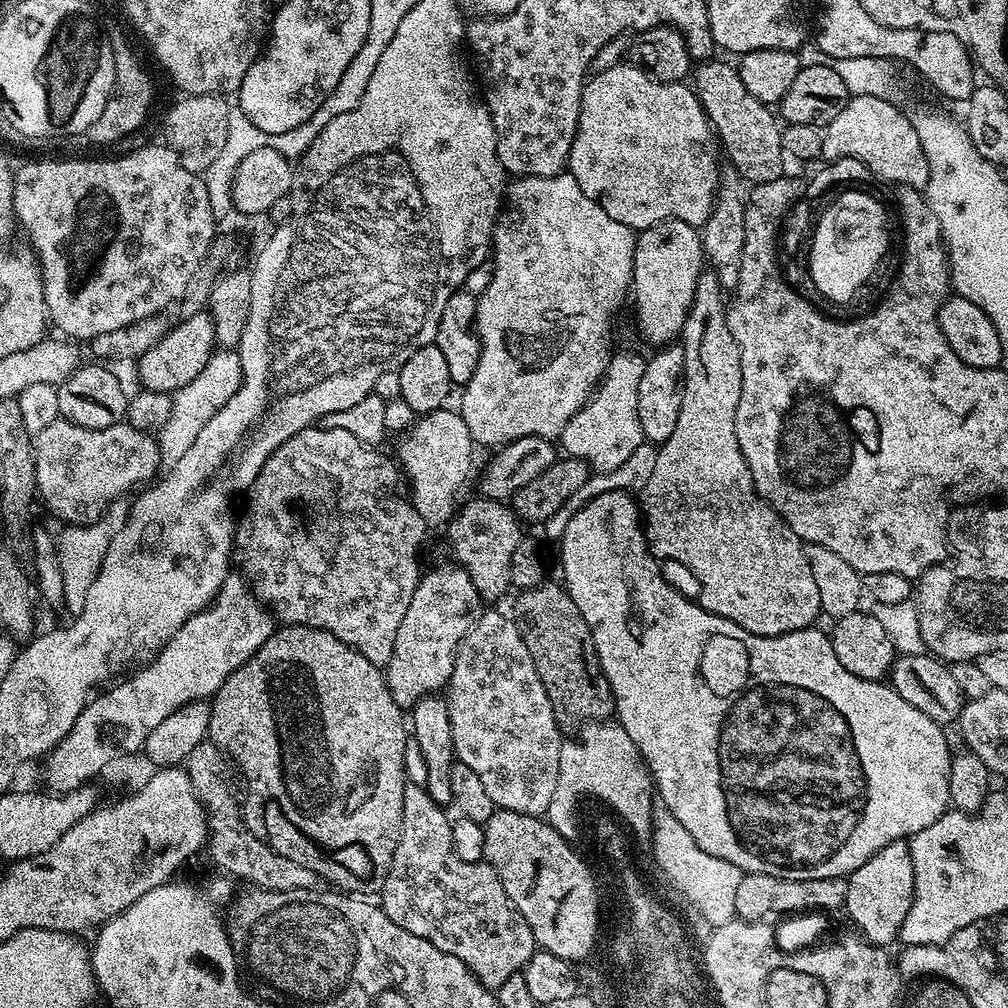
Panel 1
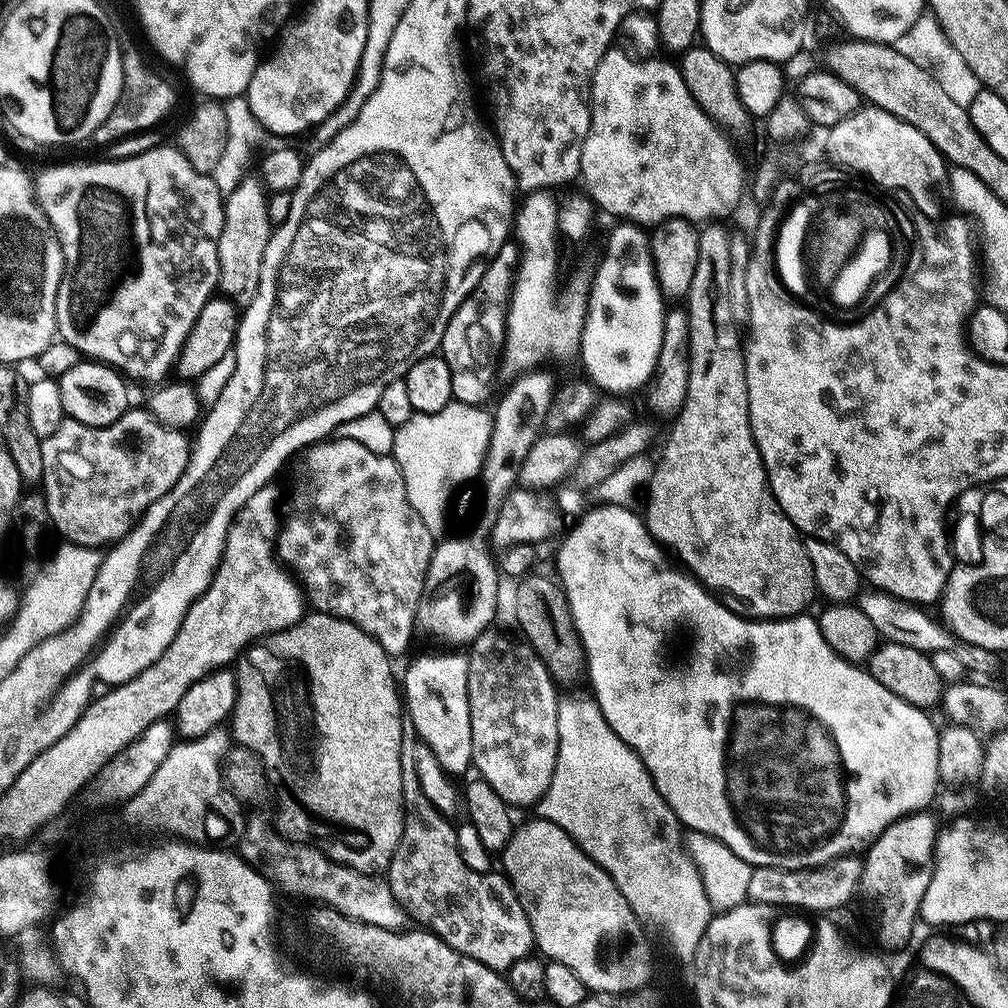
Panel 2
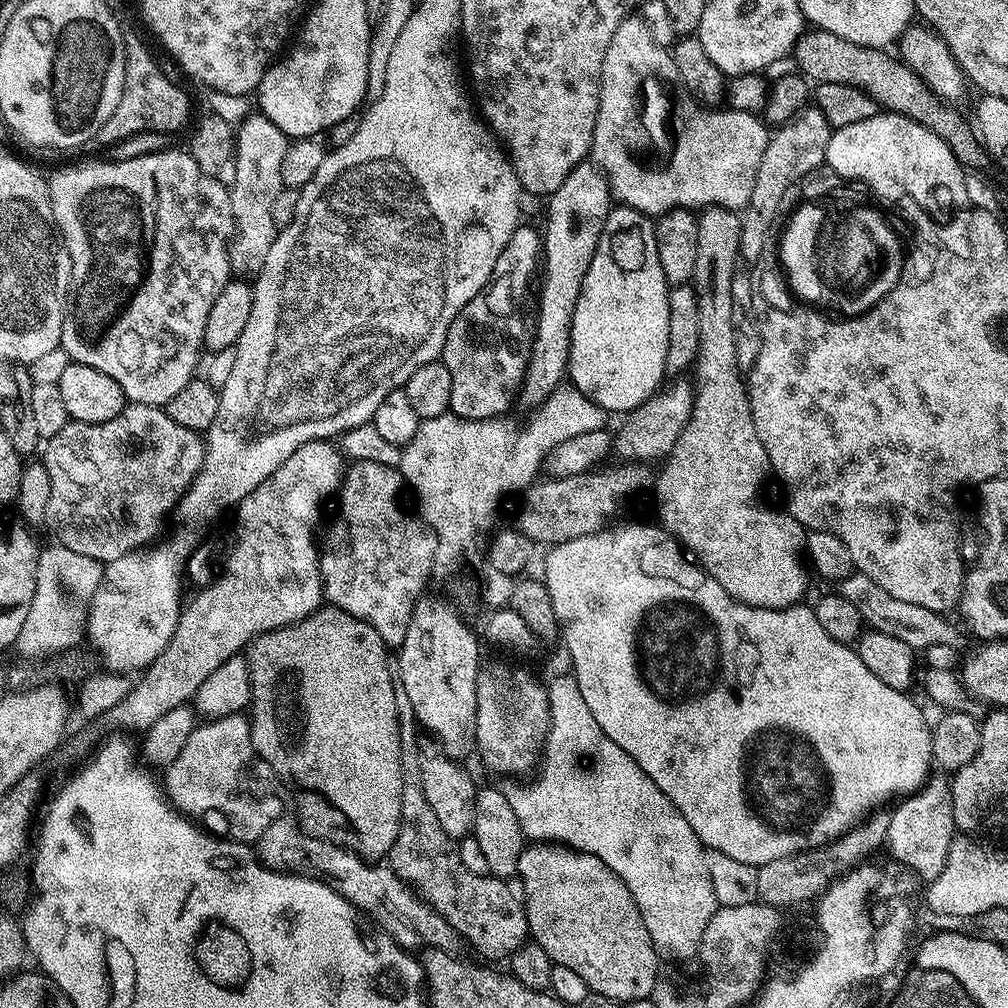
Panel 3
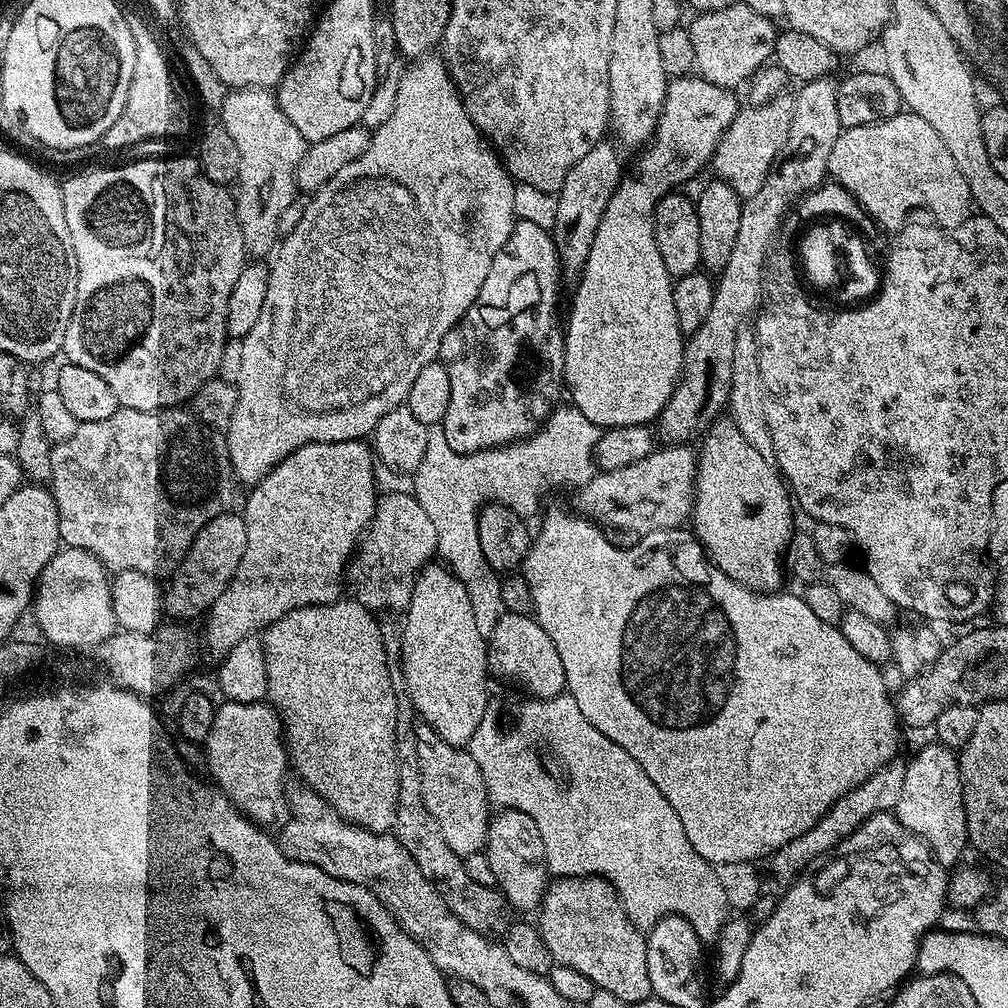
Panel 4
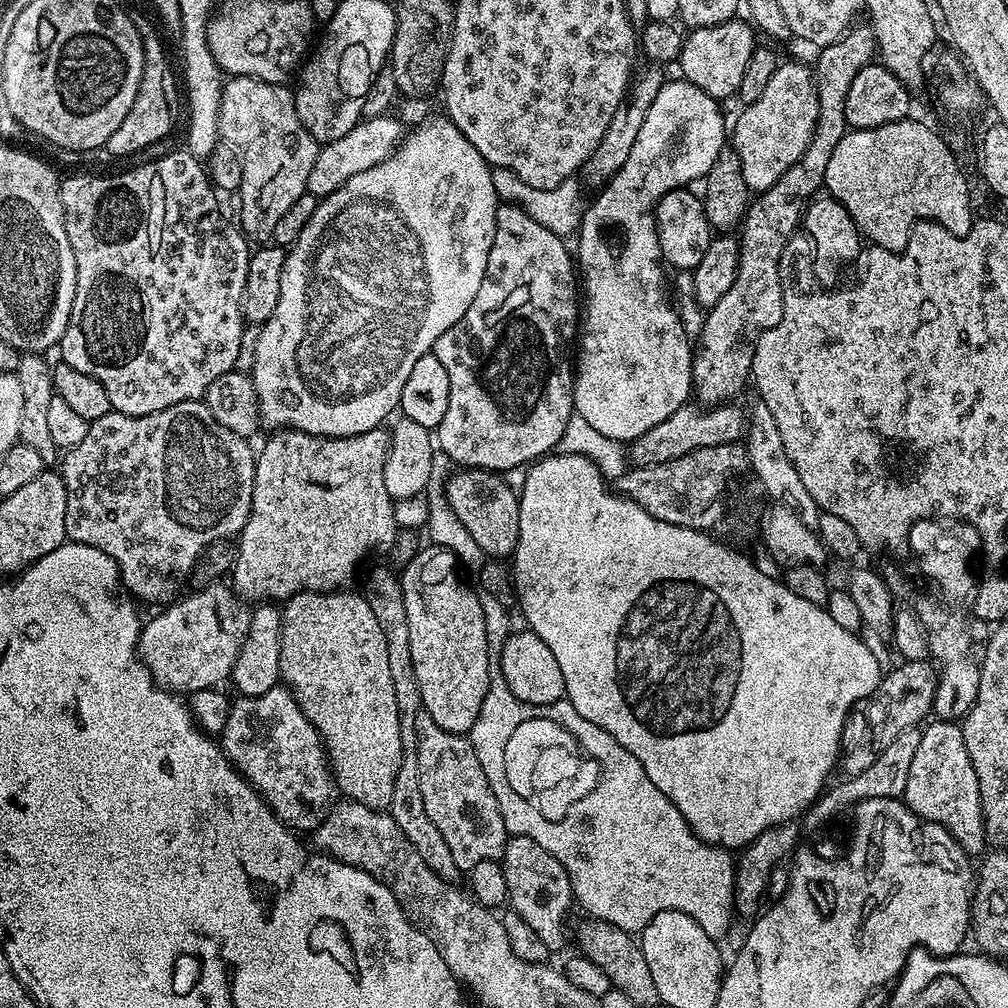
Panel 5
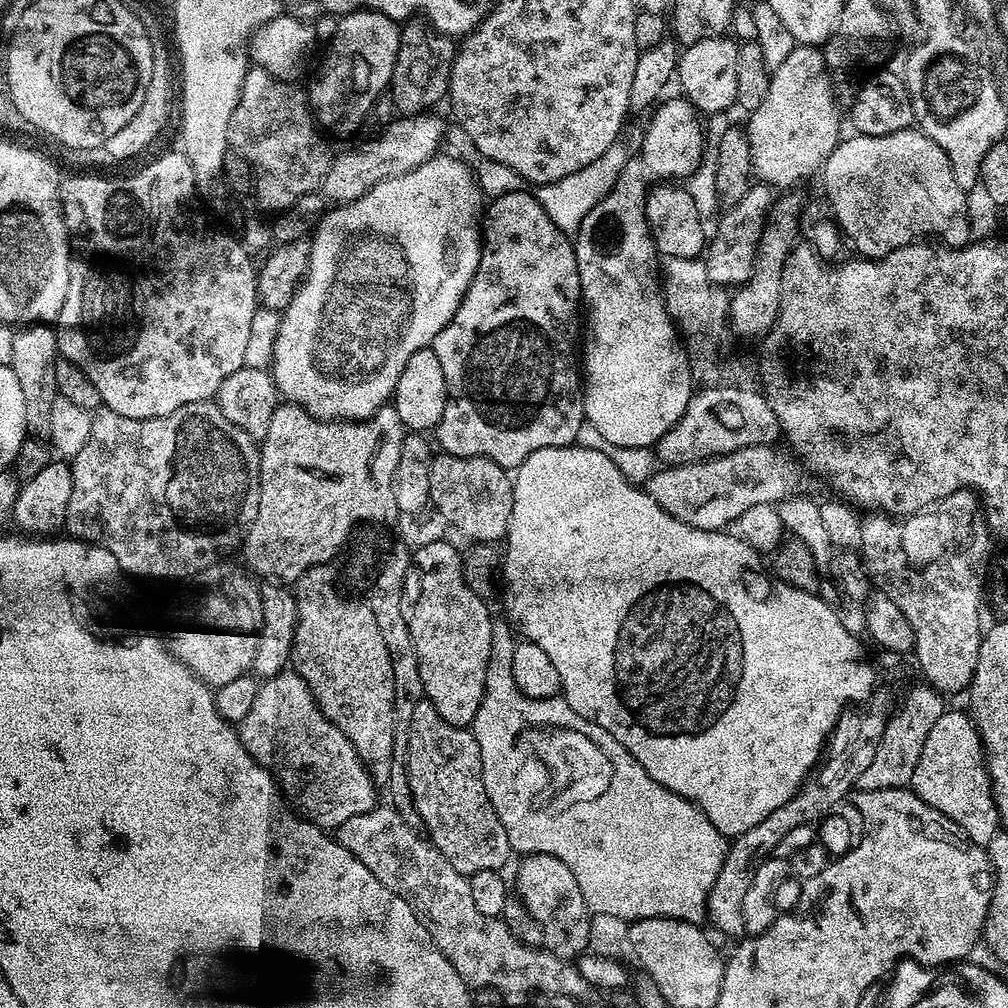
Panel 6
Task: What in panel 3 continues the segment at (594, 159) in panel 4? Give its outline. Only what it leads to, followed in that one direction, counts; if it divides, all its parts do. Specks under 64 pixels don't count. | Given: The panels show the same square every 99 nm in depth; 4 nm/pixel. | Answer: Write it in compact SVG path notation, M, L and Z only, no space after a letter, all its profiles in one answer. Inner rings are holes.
M591 162L574 166L574 170L570 170L570 174L566 174L566 182L562 182L562 186L558 186L558 190L554 190L554 194L547 197L546 216L548 212L548 221L545 222L544 228L542 227L542 276L544 272L544 281L540 284L540 305L536 308L536 342L530 346L528 370L524 375L524 384L520 387L518 397L519 407L522 406L528 408L527 410L535 410L546 402L546 398L552 391L565 383L566 373L568 371L568 355L570 354L570 346L572 345L572 319L574 318L574 310L578 306L578 294L582 294L582 278L586 278L586 270L590 270L590 262L594 262L594 250L602 238L602 230L606 226L606 218L612 213L613 207L612 192L608 188L608 180L604 177L604 171Z

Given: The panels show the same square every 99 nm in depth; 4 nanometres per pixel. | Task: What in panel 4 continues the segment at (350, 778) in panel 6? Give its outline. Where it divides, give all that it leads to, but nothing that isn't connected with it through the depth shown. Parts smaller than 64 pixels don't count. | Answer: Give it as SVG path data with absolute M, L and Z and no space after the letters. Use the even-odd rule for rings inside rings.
M233 700L221 703L214 714L214 726L202 751L208 759L208 772L213 776L211 779L215 787L219 788L235 804L236 809L244 813L253 824L259 824L265 830L279 830L293 819L294 808L292 812L287 798L284 797L284 775L290 772L288 750L284 743L280 714L271 703L251 704Z

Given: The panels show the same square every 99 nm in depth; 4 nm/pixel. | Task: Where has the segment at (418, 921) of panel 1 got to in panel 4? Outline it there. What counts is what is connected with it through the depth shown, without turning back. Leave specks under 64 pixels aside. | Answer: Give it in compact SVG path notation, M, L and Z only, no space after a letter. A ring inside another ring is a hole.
M385 619L382 624L382 631L384 634L384 649L386 650L386 666L390 670L390 686L394 686L394 698L396 699L396 762L400 765L400 789L398 790L394 835L397 842L406 850L406 854L410 854L410 858L414 858L414 862L418 862L422 874L426 874L428 879L435 884L436 888L442 894L446 906L450 906L452 913L467 928L475 932L481 932L483 936L491 936L493 938L503 937L504 933L508 931L508 925L510 923L510 917L508 917L510 915L508 901L504 899L502 893L496 888L481 886L478 882L474 882L474 878L470 878L470 874L466 874L466 866L464 865L463 859L458 854L454 854L454 850L450 850L446 838L442 838L442 829L438 827L438 822L434 822L434 814L430 814L430 810L426 810L426 802L422 798L422 770L418 766L418 750L416 749L418 739L418 733L416 733L418 713L412 705L408 683L404 677L402 628L397 621L395 624L394 621L387 621Z

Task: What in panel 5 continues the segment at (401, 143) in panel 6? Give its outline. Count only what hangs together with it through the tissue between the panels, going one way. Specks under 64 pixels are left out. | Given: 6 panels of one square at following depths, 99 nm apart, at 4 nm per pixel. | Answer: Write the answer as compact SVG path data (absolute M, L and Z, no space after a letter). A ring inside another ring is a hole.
M385 114L376 120L353 123L348 132L342 134L342 138L327 141L317 151L314 166L310 166L307 191L317 198L329 196L334 190L341 188L347 180L354 178L354 174L362 174L387 160L396 151L401 139L400 124L392 114Z

